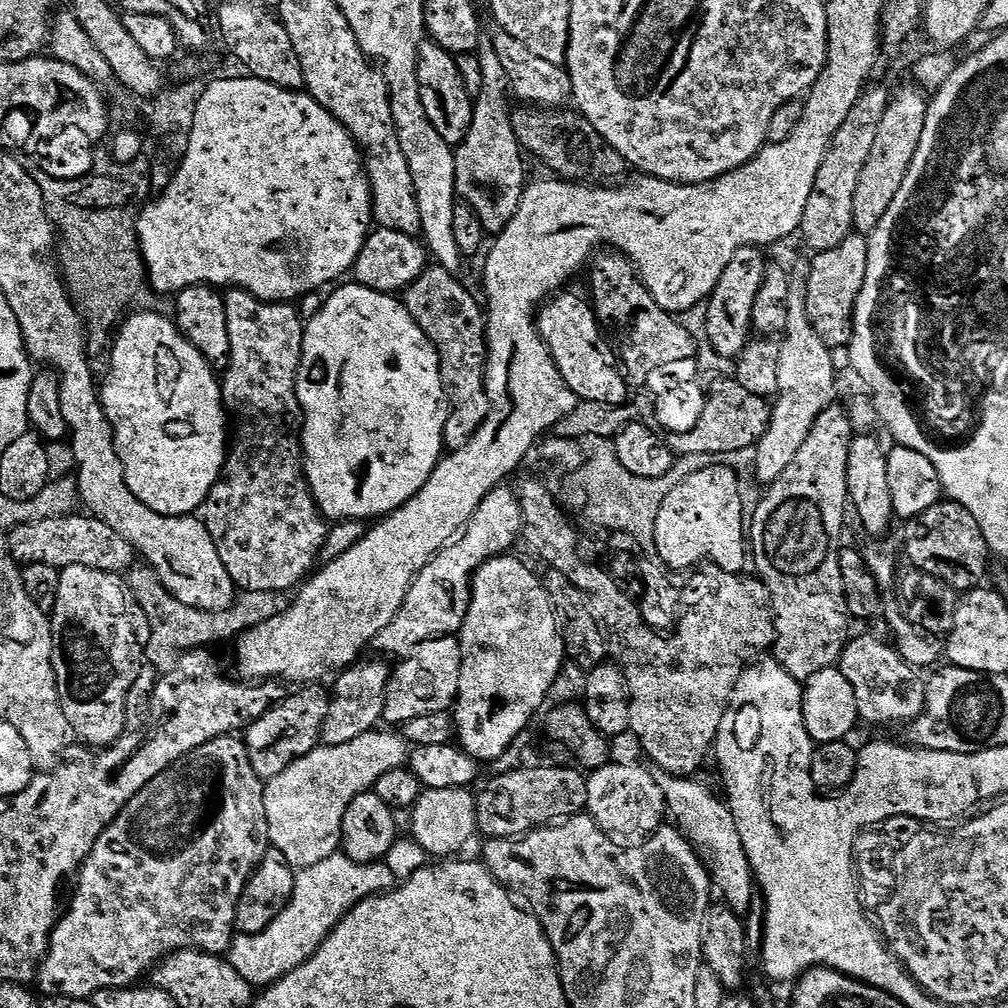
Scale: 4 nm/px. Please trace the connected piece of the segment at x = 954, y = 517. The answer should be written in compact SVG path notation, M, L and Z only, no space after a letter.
M945 499L907 521L903 527L904 552L908 555L907 563L911 567L938 578L958 594L971 592L985 583L988 560L992 555L981 527L964 506Z

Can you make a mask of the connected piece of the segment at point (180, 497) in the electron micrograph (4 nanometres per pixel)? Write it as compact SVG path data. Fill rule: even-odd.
M133 312L119 325L114 339L110 344L112 361L108 364L108 373L102 376L102 383L99 385L100 405L104 408L106 418L112 427L114 434L114 446L118 458L122 462L124 481L126 486L136 498L150 510L167 516L191 516L199 513L208 499L210 490L220 480L224 470L224 462L228 459L230 447L230 417L224 407L224 390L221 381L218 379L218 372L213 365L202 355L190 341L188 341L180 329L176 326L175 319L158 312Z

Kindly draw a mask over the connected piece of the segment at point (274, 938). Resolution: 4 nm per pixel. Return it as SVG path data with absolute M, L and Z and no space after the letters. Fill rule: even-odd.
M343 854L326 858L309 868L301 868L296 872L296 885L289 908L282 910L282 914L278 914L278 918L262 930L262 934L237 935L226 953L226 959L247 984L275 984L305 964L353 906L387 892L397 884L386 863L359 864Z

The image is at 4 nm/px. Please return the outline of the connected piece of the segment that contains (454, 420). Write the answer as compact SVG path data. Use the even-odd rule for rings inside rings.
M429 266L402 293L404 308L414 318L414 322L422 326L440 359L442 386L450 409L444 431L444 447L449 453L458 451L466 446L466 442L470 442L470 438L474 438L478 426L482 426L490 409L486 394L486 312L481 301L476 301L468 293L467 286L456 275L455 271Z

